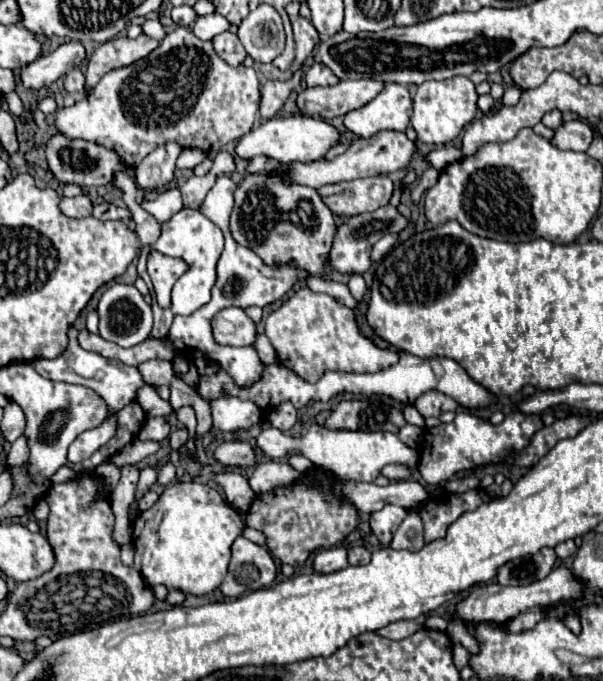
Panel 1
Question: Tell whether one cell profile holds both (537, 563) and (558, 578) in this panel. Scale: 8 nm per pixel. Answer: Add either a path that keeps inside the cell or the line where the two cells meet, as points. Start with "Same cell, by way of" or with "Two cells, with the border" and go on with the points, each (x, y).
Two cells, with the border (494, 580), (498, 581), (498, 584), (502, 586), (525, 586), (532, 584), (532, 582), (543, 580), (555, 567)

